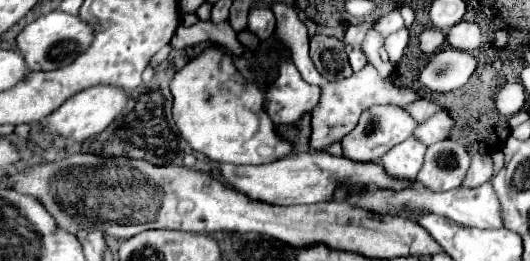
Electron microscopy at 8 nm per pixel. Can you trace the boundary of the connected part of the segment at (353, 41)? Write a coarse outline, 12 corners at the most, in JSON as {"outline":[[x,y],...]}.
{"outline":[[371,22],[349,24],[343,36],[345,48],[355,48],[363,42]]}

